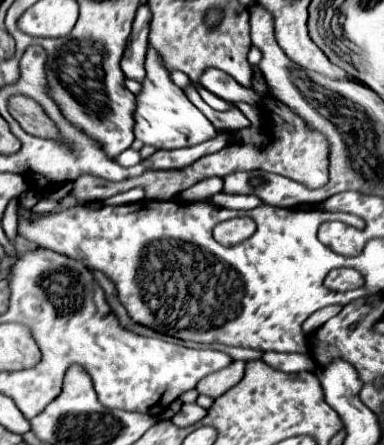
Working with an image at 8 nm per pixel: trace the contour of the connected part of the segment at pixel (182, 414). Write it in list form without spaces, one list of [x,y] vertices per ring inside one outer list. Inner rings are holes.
[[[184,403],[184,405],[180,407],[180,411],[172,417],[172,421],[174,421],[178,427],[186,427],[186,425],[198,423],[204,415],[206,415],[206,409],[202,409],[200,405],[196,405],[196,403]]]

